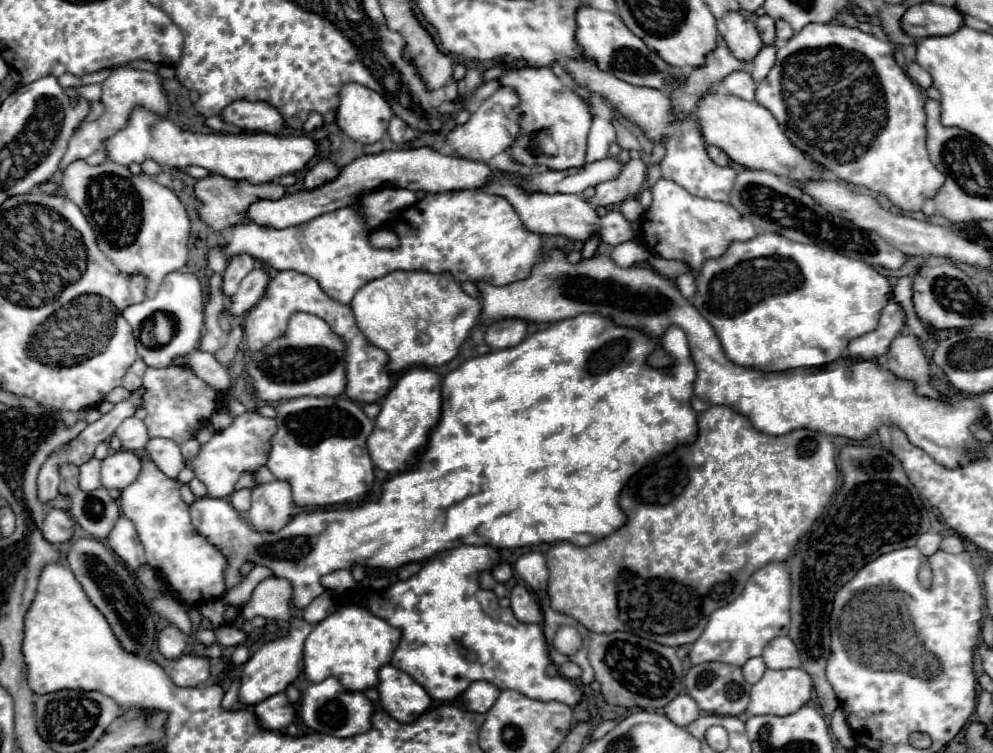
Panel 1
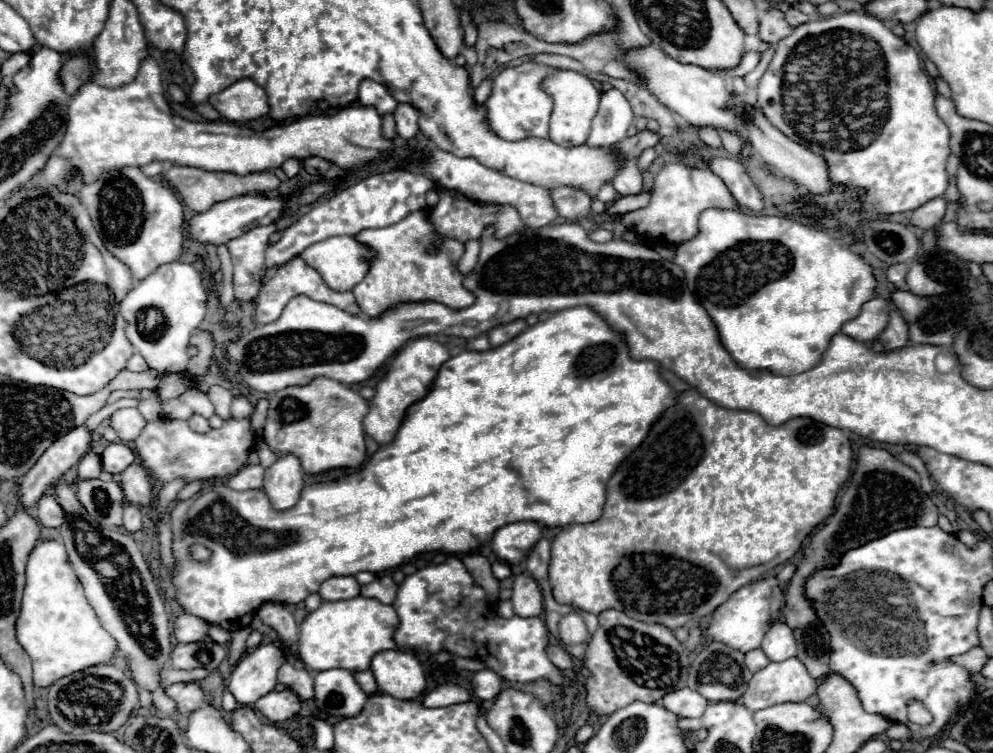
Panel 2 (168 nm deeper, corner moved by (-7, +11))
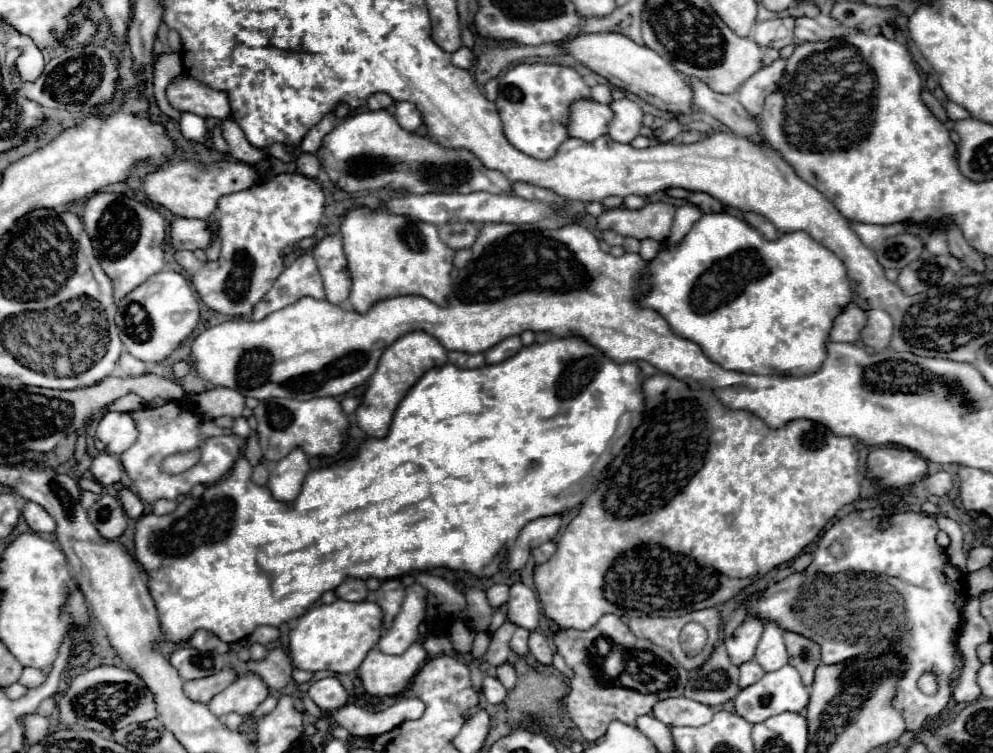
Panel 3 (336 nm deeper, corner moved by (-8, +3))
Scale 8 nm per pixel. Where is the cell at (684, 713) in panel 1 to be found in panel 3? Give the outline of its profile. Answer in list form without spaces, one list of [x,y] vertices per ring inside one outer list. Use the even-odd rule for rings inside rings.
[[[668,698],[668,700],[658,700],[652,708],[654,718],[658,718],[664,724],[674,724],[674,726],[702,726],[712,720],[714,708],[700,704],[690,698]]]

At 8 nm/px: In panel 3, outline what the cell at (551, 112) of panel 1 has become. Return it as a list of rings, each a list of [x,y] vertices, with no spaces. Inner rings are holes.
[[[578,100],[578,104],[572,104],[570,108],[570,136],[592,142],[608,134],[608,124],[612,118],[614,112],[610,106],[594,100]]]

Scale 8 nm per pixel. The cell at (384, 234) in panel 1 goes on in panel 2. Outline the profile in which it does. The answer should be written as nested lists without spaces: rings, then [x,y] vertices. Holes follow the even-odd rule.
[[[411,212],[393,226],[371,228],[357,234],[361,244],[377,250],[365,280],[353,288],[357,304],[365,316],[379,318],[387,310],[407,302],[439,302],[453,310],[467,308],[475,302],[473,292],[463,286],[463,274],[457,270],[457,262],[465,252],[463,242],[443,240],[439,252],[429,254],[427,246],[433,242],[433,238],[435,230],[425,212]]]

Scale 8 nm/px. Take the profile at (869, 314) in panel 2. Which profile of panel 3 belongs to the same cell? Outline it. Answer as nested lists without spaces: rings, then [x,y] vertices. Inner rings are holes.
[[[848,304],[832,322],[830,328],[830,340],[834,342],[856,342],[858,332],[862,330],[862,324],[866,324],[866,314],[856,304]]]

